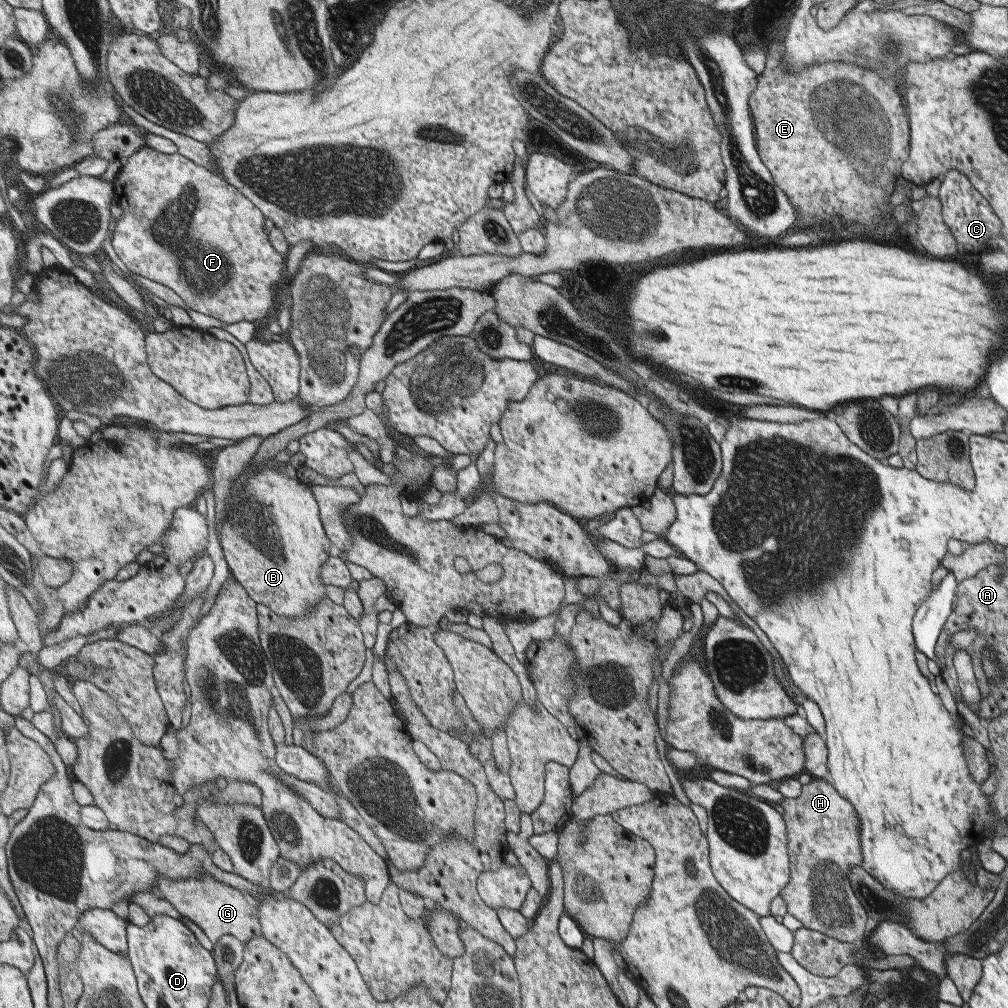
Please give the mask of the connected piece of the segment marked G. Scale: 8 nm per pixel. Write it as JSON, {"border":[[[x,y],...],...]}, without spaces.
{"border":[[[211,874],[203,878],[179,878],[179,880],[161,876],[160,889],[164,893],[164,899],[174,904],[183,916],[197,923],[214,944],[220,942],[226,935],[237,936],[248,943],[253,938],[265,934],[259,909],[260,902]]]}

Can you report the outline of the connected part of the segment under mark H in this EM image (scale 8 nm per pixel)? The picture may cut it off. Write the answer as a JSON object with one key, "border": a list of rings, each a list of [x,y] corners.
{"border":[[[813,778],[802,787],[798,798],[780,802],[789,827],[789,851],[792,862],[792,880],[782,892],[787,912],[797,917],[803,926],[821,932],[845,943],[861,943],[867,939],[872,922],[859,896],[854,896],[848,884],[848,868],[862,864],[860,854],[859,818],[853,803],[846,799],[828,778]]]}

